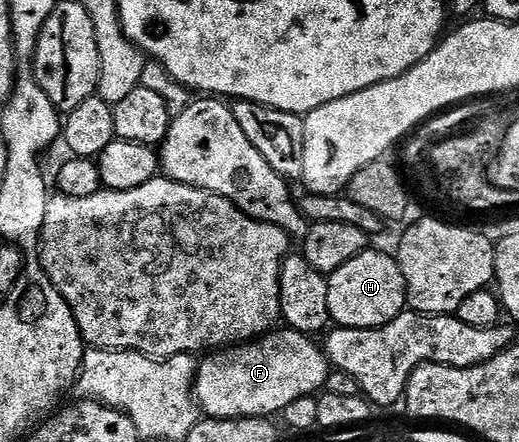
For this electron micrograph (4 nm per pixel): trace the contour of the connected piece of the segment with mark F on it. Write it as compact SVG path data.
M272 330L245 343L208 354L195 373L195 402L208 419L262 419L278 416L306 395L314 396L327 386L329 362L324 348L300 331Z

